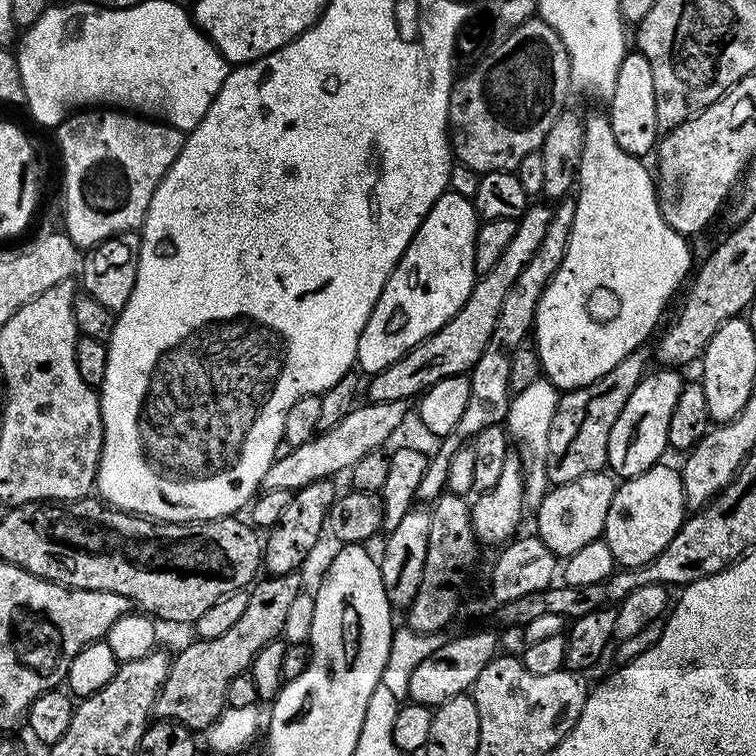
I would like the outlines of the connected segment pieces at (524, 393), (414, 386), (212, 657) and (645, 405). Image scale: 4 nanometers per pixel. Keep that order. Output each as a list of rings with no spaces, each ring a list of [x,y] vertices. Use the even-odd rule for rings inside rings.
[[[547,378],[532,380],[524,389],[517,391],[508,407],[506,431],[511,439],[521,446],[518,452],[524,465],[524,502],[529,509],[535,510],[540,505],[544,493],[550,485],[544,459],[546,458],[546,442],[550,438],[550,422],[556,413],[561,393]]]
[[[540,204],[529,205],[527,211],[517,221],[513,241],[506,246],[502,257],[498,258],[494,269],[477,279],[476,285],[470,290],[470,298],[460,307],[460,312],[450,318],[438,331],[427,336],[418,346],[411,348],[405,356],[395,360],[380,372],[371,377],[368,384],[369,401],[402,400],[411,401],[421,390],[434,386],[442,378],[462,376],[471,373],[472,367],[482,358],[482,350],[486,350],[486,342],[497,325],[498,313],[502,308],[506,293],[514,284],[518,274],[534,256],[535,250],[542,244],[548,225],[552,221],[553,209]]]
[[[291,572],[285,576],[265,575],[263,578],[257,579],[251,585],[248,592],[248,605],[242,618],[238,618],[236,625],[230,626],[230,630],[226,630],[226,634],[222,634],[218,638],[193,639],[193,644],[186,645],[177,656],[173,655],[168,665],[166,682],[160,688],[158,698],[152,703],[152,712],[161,720],[173,720],[193,730],[210,729],[227,705],[230,682],[238,674],[248,672],[258,650],[262,650],[262,646],[266,646],[283,633],[290,606],[293,604],[294,598],[302,592],[300,578],[302,578],[300,572]]]
[[[649,371],[638,382],[638,386],[634,386],[634,394],[626,398],[626,406],[622,406],[622,414],[618,414],[618,422],[614,422],[610,430],[608,468],[617,477],[627,478],[642,474],[661,463],[663,456],[660,455],[669,451],[670,414],[674,414],[674,402],[678,402],[678,394],[684,389],[685,381],[680,380],[679,371],[656,371],[660,372]]]

